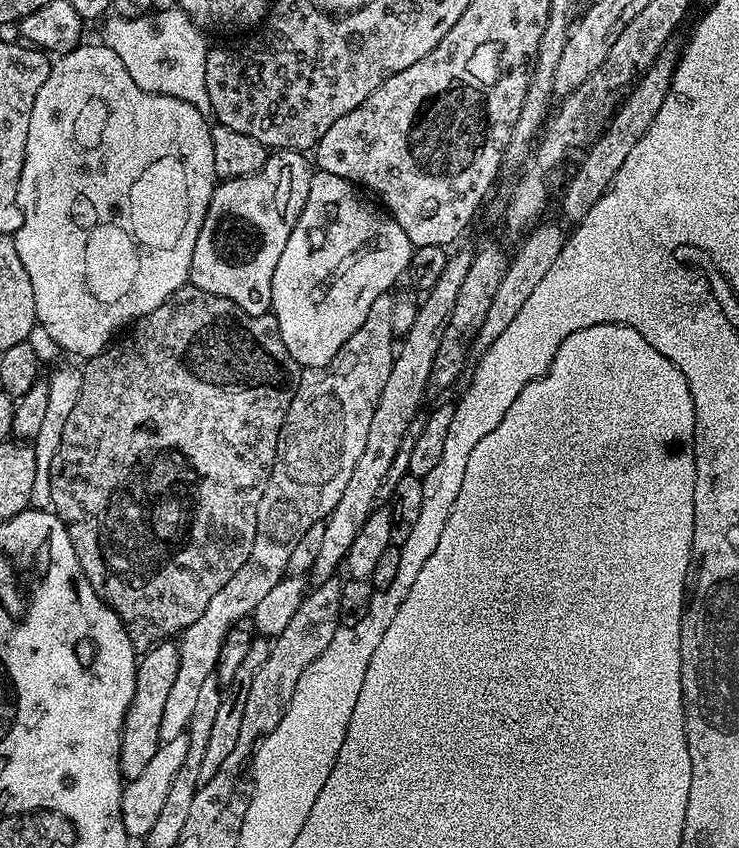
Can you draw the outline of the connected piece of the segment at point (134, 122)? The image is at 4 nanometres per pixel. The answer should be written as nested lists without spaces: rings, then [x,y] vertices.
[[[84,42],[72,51],[63,53],[53,63],[46,82],[42,82],[42,90],[38,90],[38,98],[34,98],[34,110],[30,114],[26,158],[16,199],[24,217],[22,226],[14,233],[14,239],[18,258],[22,258],[22,266],[26,266],[26,274],[30,274],[30,286],[34,286],[37,321],[54,338],[61,353],[69,352],[72,356],[84,356],[83,358],[97,356],[113,343],[117,335],[115,332],[119,328],[127,329],[146,314],[158,310],[179,288],[189,283],[194,246],[198,242],[198,234],[204,225],[208,208],[212,205],[212,195],[215,194],[218,183],[212,128],[209,117],[204,117],[200,110],[197,105],[182,98],[142,90],[142,86],[138,86],[138,82],[130,78],[126,66],[122,66],[122,58],[118,58],[118,54],[114,54],[114,50],[110,50],[102,42]]]

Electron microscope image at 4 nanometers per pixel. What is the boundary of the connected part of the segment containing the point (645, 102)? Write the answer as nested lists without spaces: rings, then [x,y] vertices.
[[[672,46],[663,48],[656,57],[656,63],[640,73],[634,87],[627,93],[629,96],[621,102],[620,109],[616,113],[615,111],[611,113],[602,131],[587,145],[588,153],[565,186],[564,197],[560,200],[561,210],[572,219],[572,222],[583,220],[584,215],[594,206],[594,202],[598,202],[598,198],[602,198],[602,194],[608,191],[614,174],[618,172],[618,166],[622,166],[626,154],[630,154],[638,138],[642,138],[642,134],[650,130],[650,122],[654,122],[654,114],[662,110],[662,102],[672,85],[672,76],[676,73],[678,52],[674,48]]]

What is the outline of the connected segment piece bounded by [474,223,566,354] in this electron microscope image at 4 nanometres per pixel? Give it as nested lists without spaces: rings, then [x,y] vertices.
[[[537,223],[531,229],[533,232],[521,242],[520,249],[514,254],[511,253],[508,269],[501,280],[501,285],[498,286],[498,292],[494,295],[485,321],[474,337],[474,348],[477,348],[477,353],[485,352],[494,342],[494,338],[498,338],[498,334],[502,334],[502,330],[506,330],[506,326],[514,322],[514,317],[526,302],[526,298],[530,298],[530,294],[538,287],[538,282],[542,282],[546,272],[552,270],[554,258],[558,258],[558,254],[564,248],[566,232],[556,224],[539,224]]]

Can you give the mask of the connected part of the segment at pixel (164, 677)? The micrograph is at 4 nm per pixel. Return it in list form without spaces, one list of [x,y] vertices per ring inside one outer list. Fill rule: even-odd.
[[[172,640],[155,644],[149,652],[139,657],[134,698],[126,710],[124,730],[120,733],[120,775],[125,781],[138,778],[138,774],[146,770],[150,758],[154,758],[154,754],[160,749],[162,710],[166,706],[166,698],[170,698],[170,686],[174,686],[179,661],[180,649]]]

